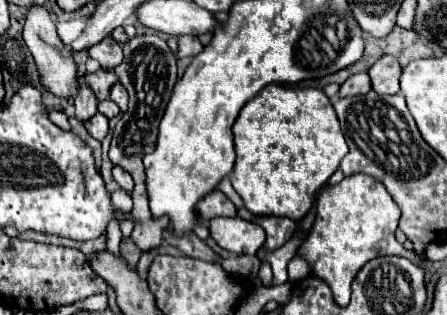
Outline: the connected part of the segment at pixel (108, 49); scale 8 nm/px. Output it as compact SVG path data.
M106 36L102 42L94 44L88 52L100 62L102 68L116 68L122 62L122 46L112 36Z

